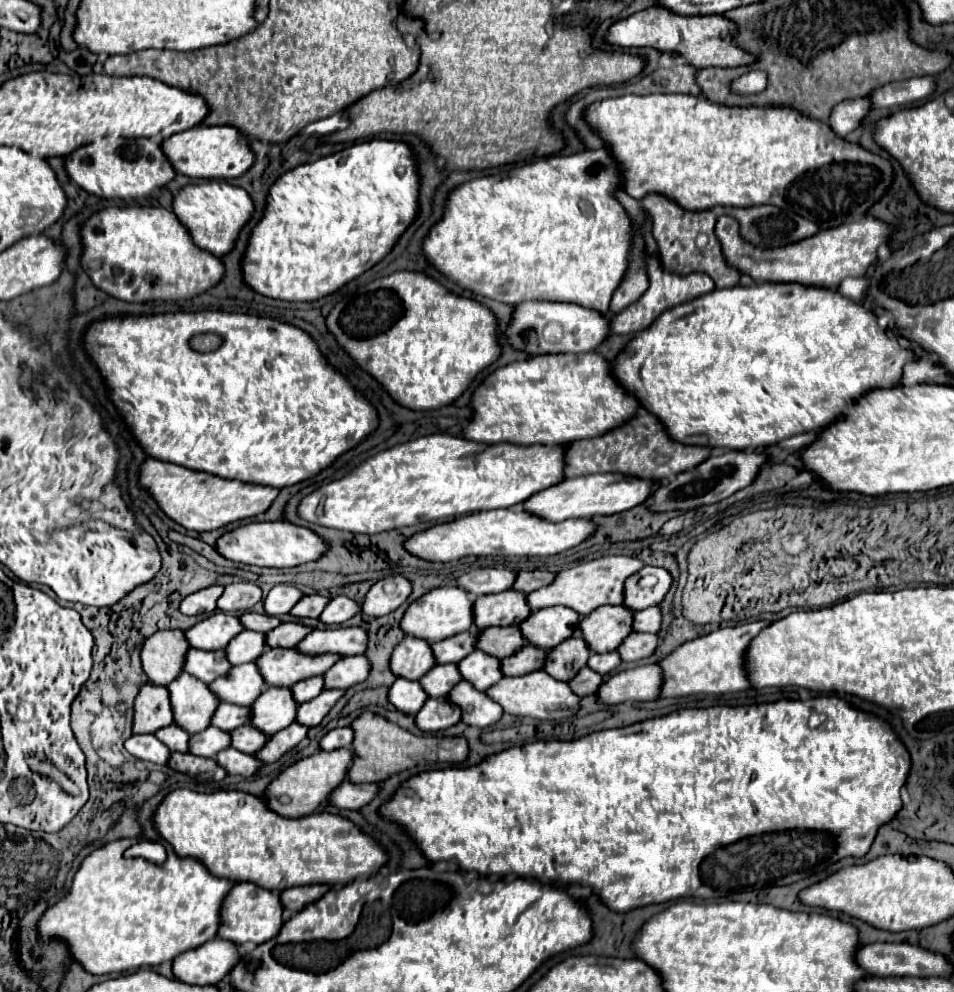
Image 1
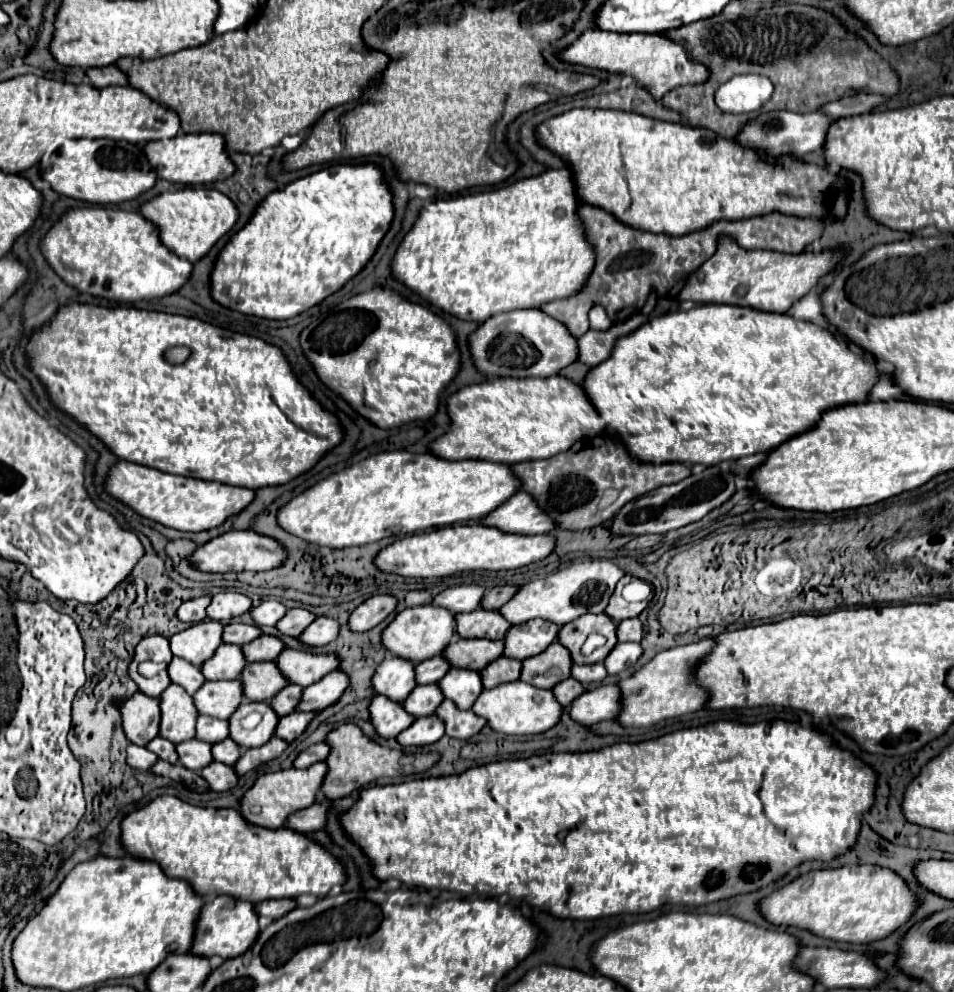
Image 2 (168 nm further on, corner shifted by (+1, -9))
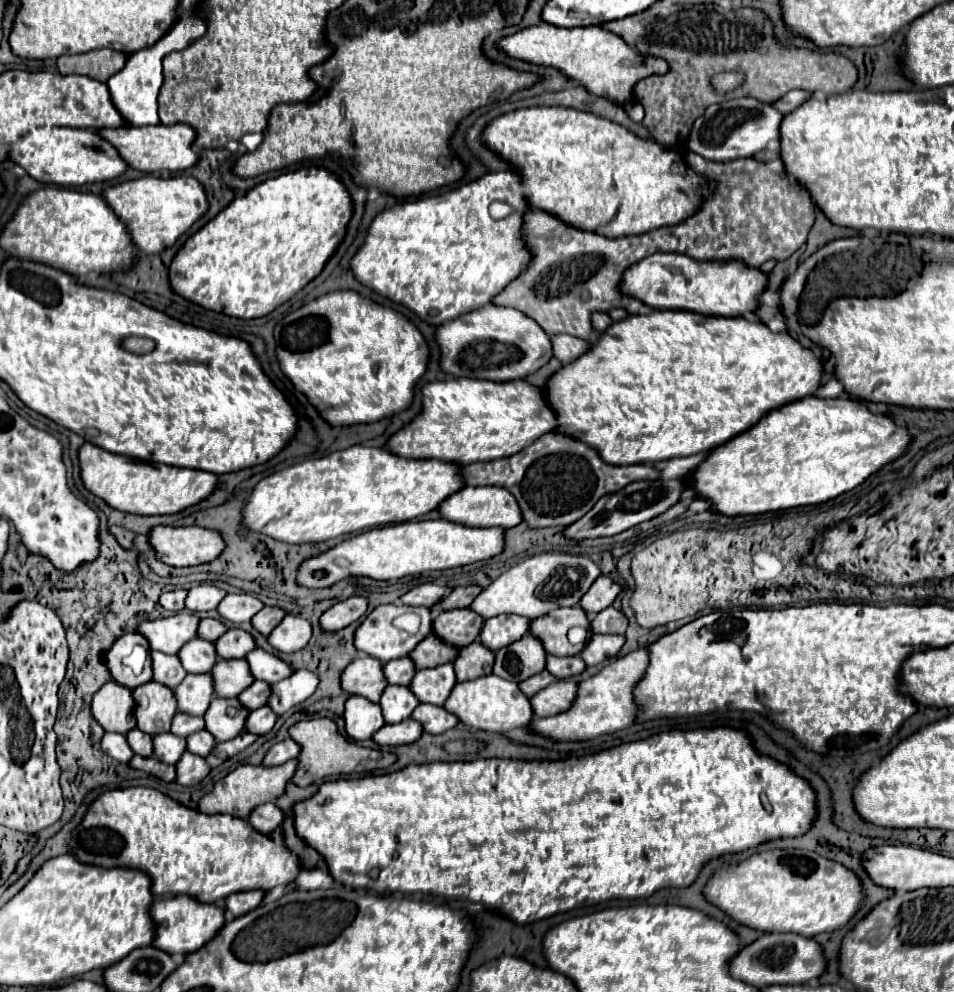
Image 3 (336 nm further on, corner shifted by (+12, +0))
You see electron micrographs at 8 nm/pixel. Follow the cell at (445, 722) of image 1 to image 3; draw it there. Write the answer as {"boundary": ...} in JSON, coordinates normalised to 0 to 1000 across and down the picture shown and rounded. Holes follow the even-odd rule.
{"boundary":[[[427,724],[418,730],[404,730],[397,738],[391,740],[391,748],[397,752],[420,752],[435,748],[441,740],[443,740],[441,730]]]}

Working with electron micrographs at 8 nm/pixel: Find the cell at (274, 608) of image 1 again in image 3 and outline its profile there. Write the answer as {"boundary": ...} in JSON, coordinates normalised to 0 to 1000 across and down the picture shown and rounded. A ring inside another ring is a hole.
{"boundary":[[[238,599],[234,607],[230,607],[227,617],[232,619],[232,623],[244,629],[253,629],[263,625],[274,613],[276,613],[276,607],[263,599]]]}

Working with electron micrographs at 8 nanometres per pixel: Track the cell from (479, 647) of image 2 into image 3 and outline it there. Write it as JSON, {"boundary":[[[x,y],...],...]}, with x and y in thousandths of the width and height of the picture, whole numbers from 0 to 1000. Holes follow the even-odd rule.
{"boundary":[[[450,639],[435,651],[435,655],[429,659],[431,667],[435,667],[435,675],[443,673],[456,673],[466,667],[473,667],[479,661],[479,653],[473,653],[464,645],[460,645],[456,639]]]}

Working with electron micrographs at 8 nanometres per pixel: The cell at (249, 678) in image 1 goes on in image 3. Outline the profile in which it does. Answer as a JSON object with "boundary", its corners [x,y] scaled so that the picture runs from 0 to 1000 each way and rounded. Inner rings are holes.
{"boundary":[[[196,679],[192,688],[181,696],[186,704],[186,716],[200,722],[213,722],[223,702],[221,679]]]}

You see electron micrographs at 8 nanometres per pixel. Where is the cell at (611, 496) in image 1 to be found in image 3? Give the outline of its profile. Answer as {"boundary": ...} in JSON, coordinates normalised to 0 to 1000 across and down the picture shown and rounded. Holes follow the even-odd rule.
{"boundary":[[[485,490],[485,494],[473,498],[473,502],[466,502],[460,510],[460,520],[471,526],[479,526],[494,532],[538,532],[546,526],[546,514],[538,502],[536,496],[523,492],[523,490],[506,490],[506,492],[494,492]]]}

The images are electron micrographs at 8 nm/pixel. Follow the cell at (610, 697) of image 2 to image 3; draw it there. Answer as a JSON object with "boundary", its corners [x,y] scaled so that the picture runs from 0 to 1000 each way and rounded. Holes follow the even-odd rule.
{"boundary":[[[586,685],[578,692],[569,694],[565,700],[557,704],[557,714],[561,722],[580,722],[599,712],[599,704],[605,700],[605,688]]]}

